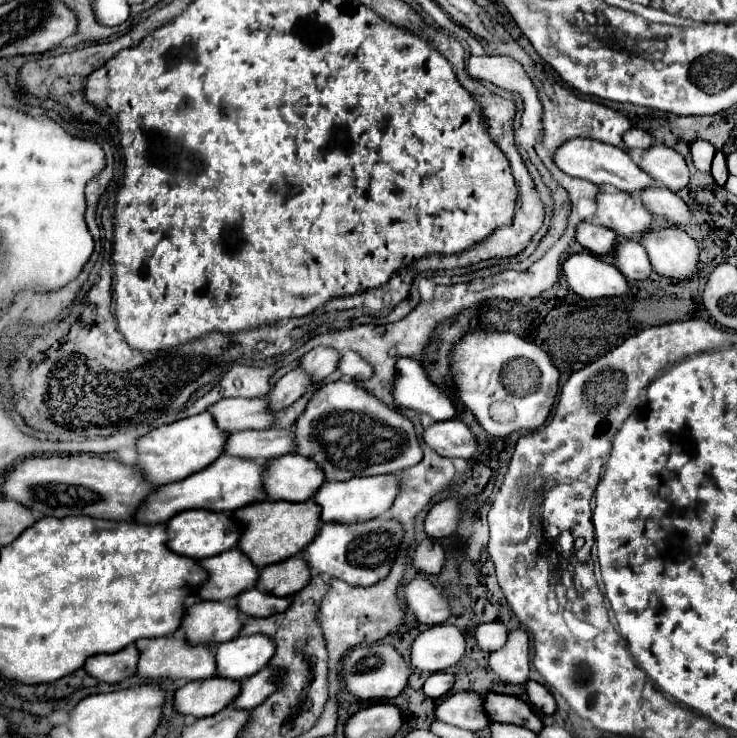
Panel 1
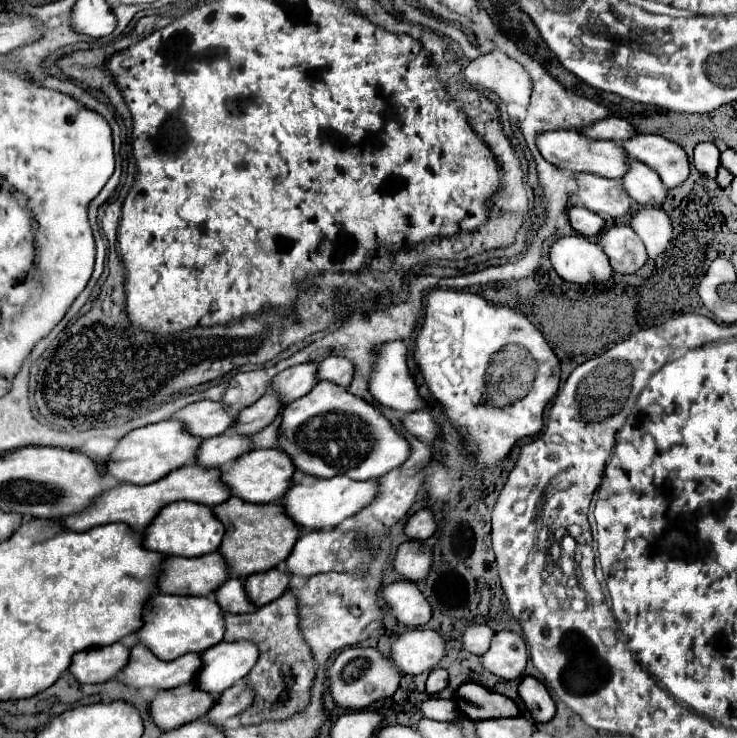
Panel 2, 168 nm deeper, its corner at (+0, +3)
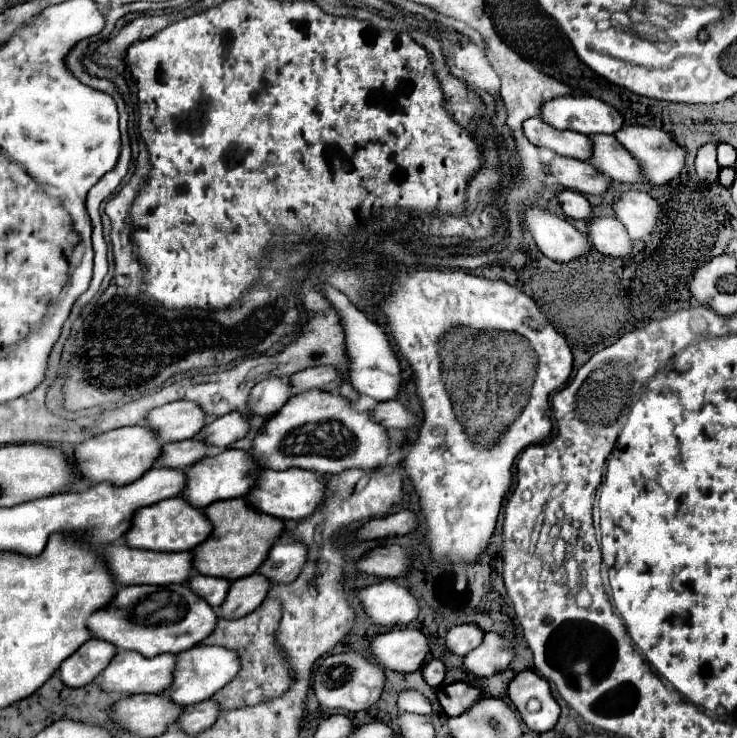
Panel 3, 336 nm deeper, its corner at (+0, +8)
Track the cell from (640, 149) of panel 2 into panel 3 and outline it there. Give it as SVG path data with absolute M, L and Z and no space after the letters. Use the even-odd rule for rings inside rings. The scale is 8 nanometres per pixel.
M623 126L615 138L641 162L643 174L651 184L667 184L685 166L685 150L665 130Z

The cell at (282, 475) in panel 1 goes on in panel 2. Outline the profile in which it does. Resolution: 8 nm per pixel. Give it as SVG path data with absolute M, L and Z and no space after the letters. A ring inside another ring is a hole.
M253 449L237 457L231 465L225 465L221 469L221 483L229 489L231 495L249 501L249 503L271 503L283 497L287 491L291 477L295 473L293 461L285 457L285 453L279 453L279 449Z

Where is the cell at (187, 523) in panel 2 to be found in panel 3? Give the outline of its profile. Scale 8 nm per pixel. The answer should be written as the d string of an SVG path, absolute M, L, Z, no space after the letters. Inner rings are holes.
M177 496L137 510L125 538L127 538L127 546L131 548L155 550L155 552L183 552L203 544L211 536L211 532L213 532L213 524L205 516L203 508L193 508L191 504L185 504L181 496Z

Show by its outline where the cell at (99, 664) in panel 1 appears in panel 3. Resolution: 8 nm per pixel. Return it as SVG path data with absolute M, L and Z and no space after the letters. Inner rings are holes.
M87 640L77 652L61 662L61 680L71 688L87 686L109 666L115 652L117 648L113 648L113 644L105 644L105 640Z

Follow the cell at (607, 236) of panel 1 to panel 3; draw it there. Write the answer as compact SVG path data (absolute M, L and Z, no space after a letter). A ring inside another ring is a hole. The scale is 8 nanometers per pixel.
M563 190L557 194L557 200L561 202L565 216L573 220L591 220L591 204L583 194L573 190Z

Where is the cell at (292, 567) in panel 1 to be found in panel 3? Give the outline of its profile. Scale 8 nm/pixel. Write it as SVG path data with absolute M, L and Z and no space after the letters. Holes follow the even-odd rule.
M259 572L231 582L227 600L221 606L221 616L223 618L241 618L241 616L253 612L253 608L257 608L267 598L269 588L271 588L269 578L265 578Z

